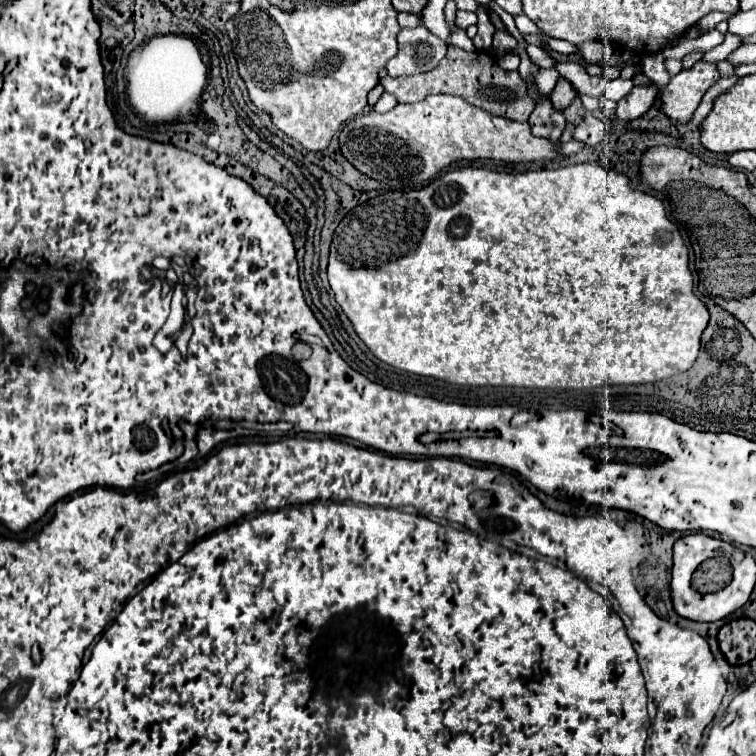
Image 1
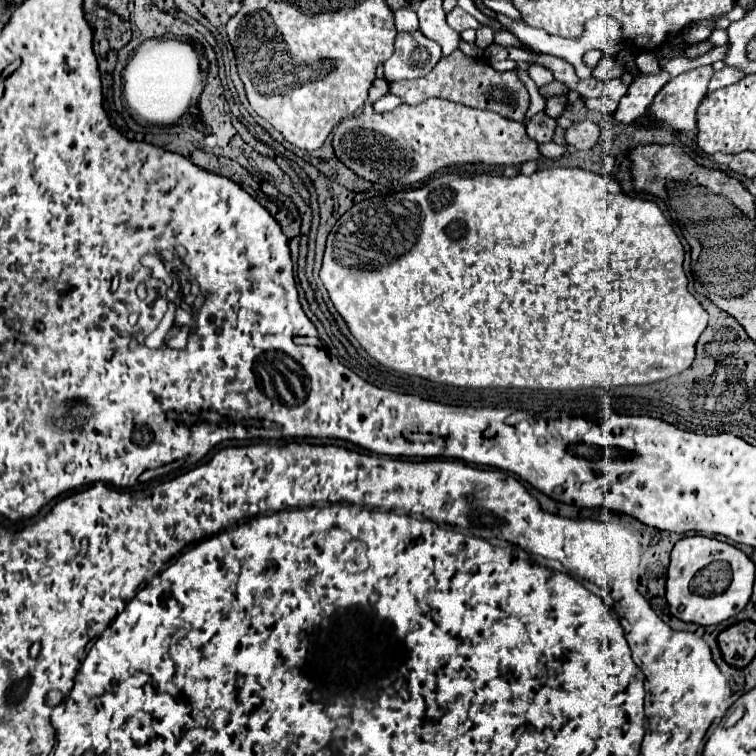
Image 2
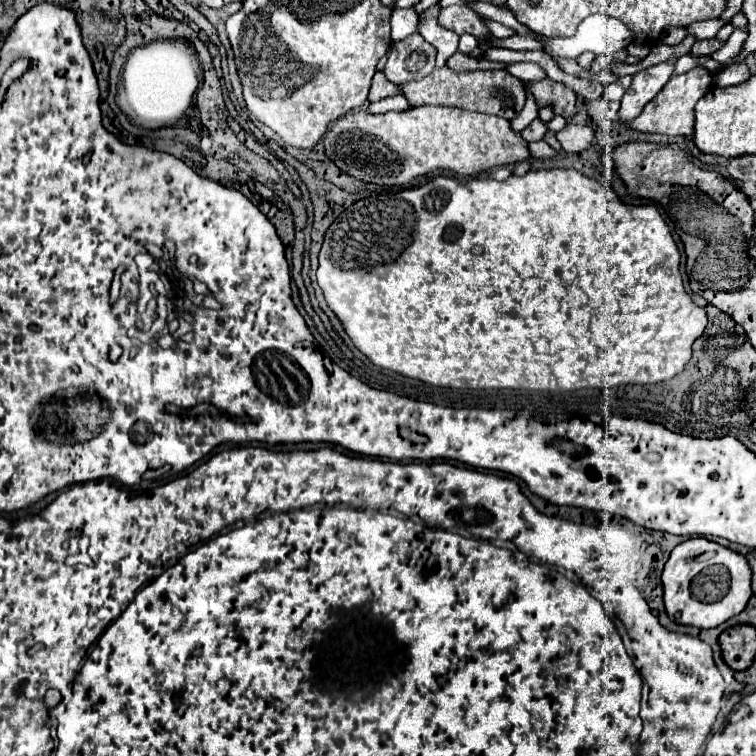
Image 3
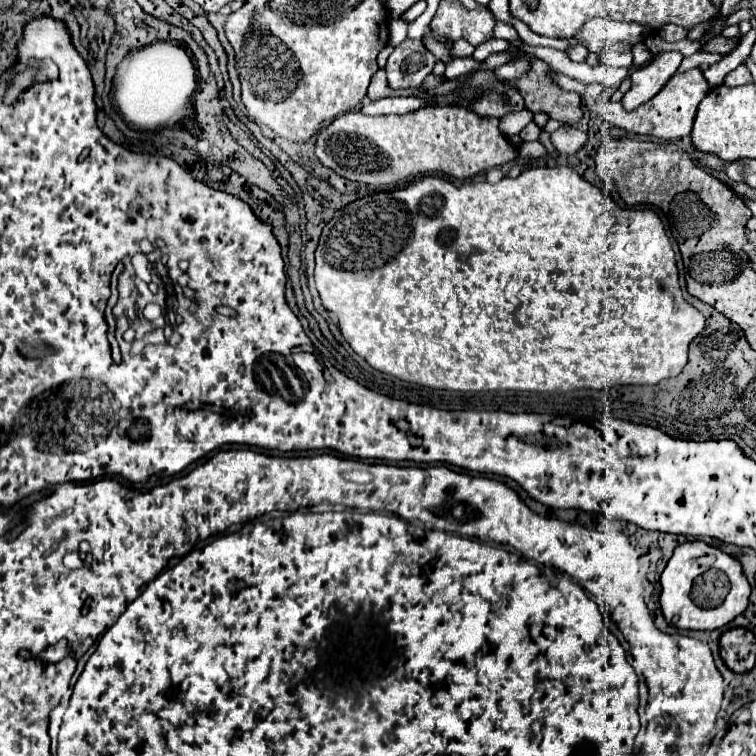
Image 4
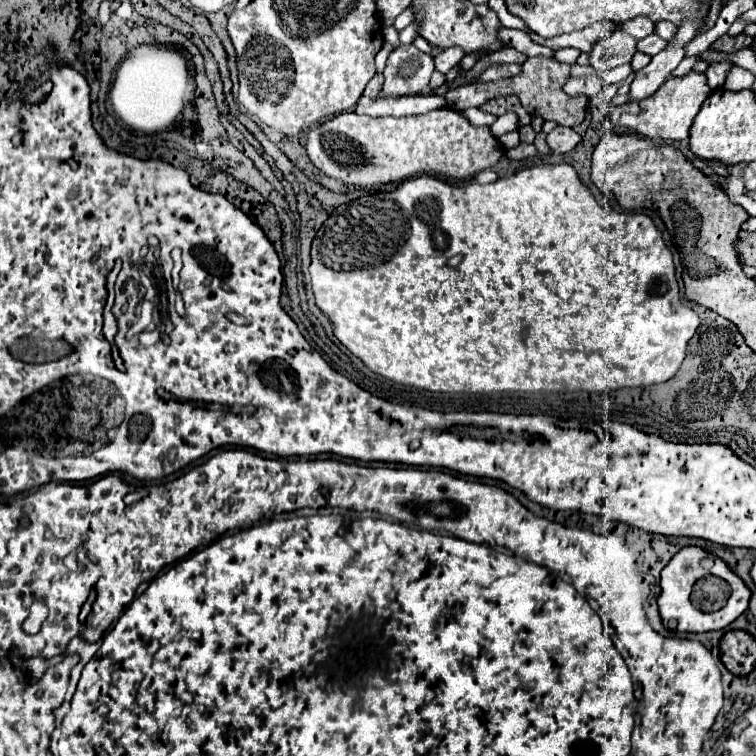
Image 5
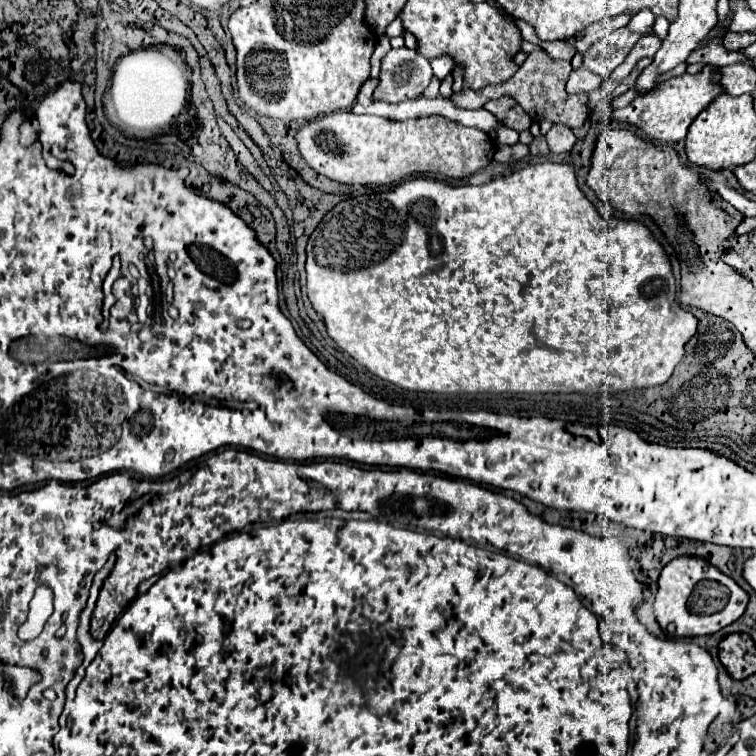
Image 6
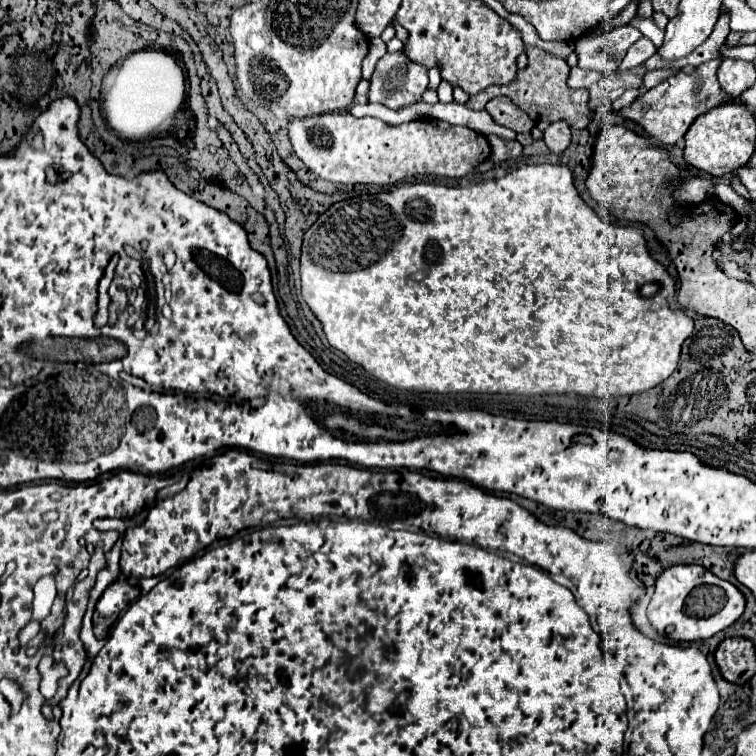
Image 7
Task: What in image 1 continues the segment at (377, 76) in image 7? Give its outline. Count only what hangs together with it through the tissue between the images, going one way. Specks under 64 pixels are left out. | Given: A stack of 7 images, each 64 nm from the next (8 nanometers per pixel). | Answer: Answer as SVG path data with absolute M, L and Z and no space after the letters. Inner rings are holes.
M422 24L398 34L398 54L386 64L388 76L412 76L430 72L446 54L446 42L430 34Z

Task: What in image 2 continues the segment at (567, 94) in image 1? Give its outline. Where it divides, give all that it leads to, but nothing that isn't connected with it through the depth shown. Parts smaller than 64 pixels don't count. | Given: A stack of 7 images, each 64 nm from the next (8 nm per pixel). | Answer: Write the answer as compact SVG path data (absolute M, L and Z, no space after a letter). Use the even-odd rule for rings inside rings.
M548 98L546 100L546 108L544 108L544 114L550 116L550 118L558 118L564 110L564 98Z

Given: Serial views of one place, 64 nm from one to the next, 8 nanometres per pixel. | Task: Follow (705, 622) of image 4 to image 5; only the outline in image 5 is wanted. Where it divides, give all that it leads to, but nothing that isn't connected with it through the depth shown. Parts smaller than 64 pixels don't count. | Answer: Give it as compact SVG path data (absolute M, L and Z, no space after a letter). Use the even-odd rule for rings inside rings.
M686 546L682 548L662 570L662 580L660 580L660 596L658 596L658 610L660 610L660 618L662 624L666 626L670 620L678 622L678 632L712 632L712 630L722 630L728 624L732 624L746 608L748 608L748 600L750 600L750 590L746 588L746 584L718 558L714 558L712 554L708 554L702 548L694 548L694 546Z

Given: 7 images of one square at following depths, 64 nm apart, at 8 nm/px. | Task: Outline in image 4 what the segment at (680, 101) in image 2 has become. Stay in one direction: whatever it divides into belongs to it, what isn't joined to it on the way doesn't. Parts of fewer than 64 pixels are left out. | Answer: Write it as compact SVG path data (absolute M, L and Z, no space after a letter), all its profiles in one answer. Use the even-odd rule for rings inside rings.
M692 68L684 74L674 74L652 100L638 106L636 110L626 112L620 102L610 100L608 104L600 106L600 116L606 122L610 122L618 128L624 128L628 132L648 134L648 136L656 136L656 138L664 138L664 140L678 140L678 138L684 138L690 134L690 128L694 124L694 116L696 116L696 108L698 108L700 100L708 94L708 90L710 90L710 86L708 86L706 78L702 76L702 70Z

